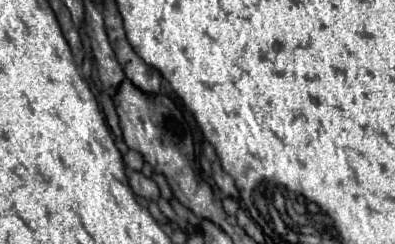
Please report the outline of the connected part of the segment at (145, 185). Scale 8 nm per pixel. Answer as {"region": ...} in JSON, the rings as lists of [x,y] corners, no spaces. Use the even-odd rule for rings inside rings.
{"region":[[[129,170],[129,182],[131,182],[131,188],[137,196],[147,198],[147,200],[159,200],[159,188],[151,178],[143,176],[141,172]]]}

